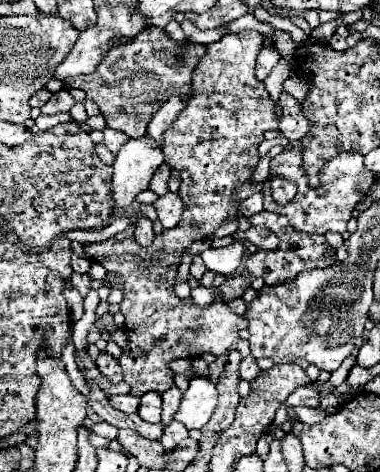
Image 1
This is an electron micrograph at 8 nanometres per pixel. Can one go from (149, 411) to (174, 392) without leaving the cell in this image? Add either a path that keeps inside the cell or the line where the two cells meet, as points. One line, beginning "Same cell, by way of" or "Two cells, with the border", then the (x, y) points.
Two cells, with the border (161, 394), (161, 398), (163, 401), (163, 404), (161, 404), (161, 423)

